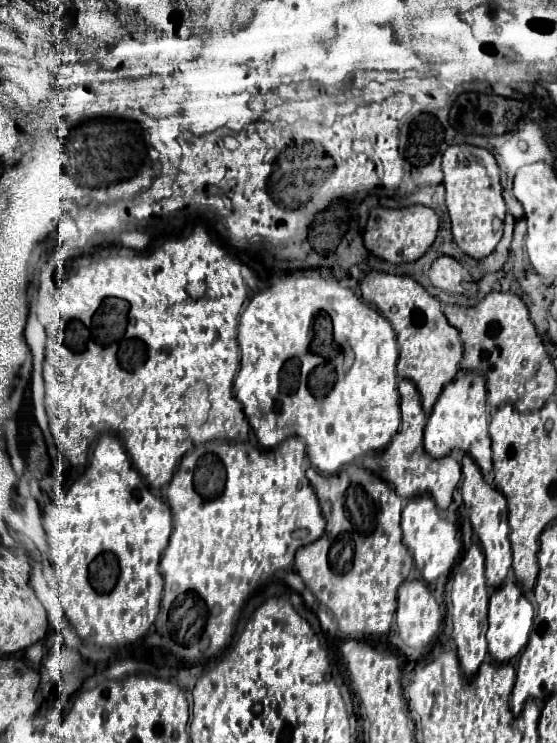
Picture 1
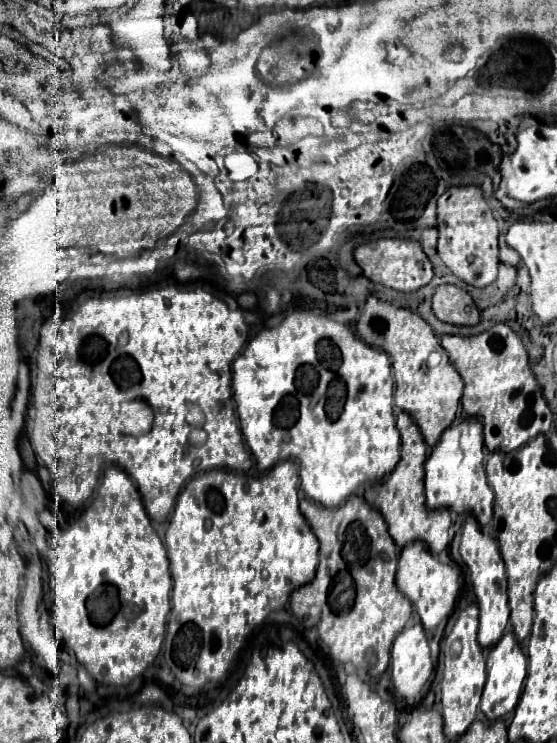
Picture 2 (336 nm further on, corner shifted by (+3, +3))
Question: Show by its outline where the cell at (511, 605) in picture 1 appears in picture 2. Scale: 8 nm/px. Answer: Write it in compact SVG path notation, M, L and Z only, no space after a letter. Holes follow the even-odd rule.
M506 633L490 651L488 651L488 661L486 661L486 685L482 693L482 703L480 711L484 713L486 719L496 721L510 713L522 695L524 689L524 679L526 679L526 657L512 633Z

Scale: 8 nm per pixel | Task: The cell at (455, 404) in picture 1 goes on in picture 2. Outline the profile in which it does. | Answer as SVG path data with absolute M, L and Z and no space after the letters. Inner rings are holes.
M466 417L458 423L454 423L452 427L448 427L438 445L432 449L428 461L426 461L426 505L430 509L446 509L450 507L450 511L454 511L456 515L472 515L476 517L480 527L486 527L488 521L492 519L492 499L494 493L488 485L486 479L486 471L484 471L484 441L482 441L482 425L480 421L468 421Z

